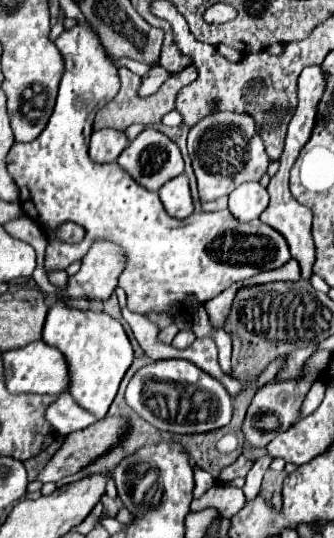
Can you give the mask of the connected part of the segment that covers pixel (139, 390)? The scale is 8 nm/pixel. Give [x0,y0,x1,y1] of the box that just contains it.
[127,359,231,433]

